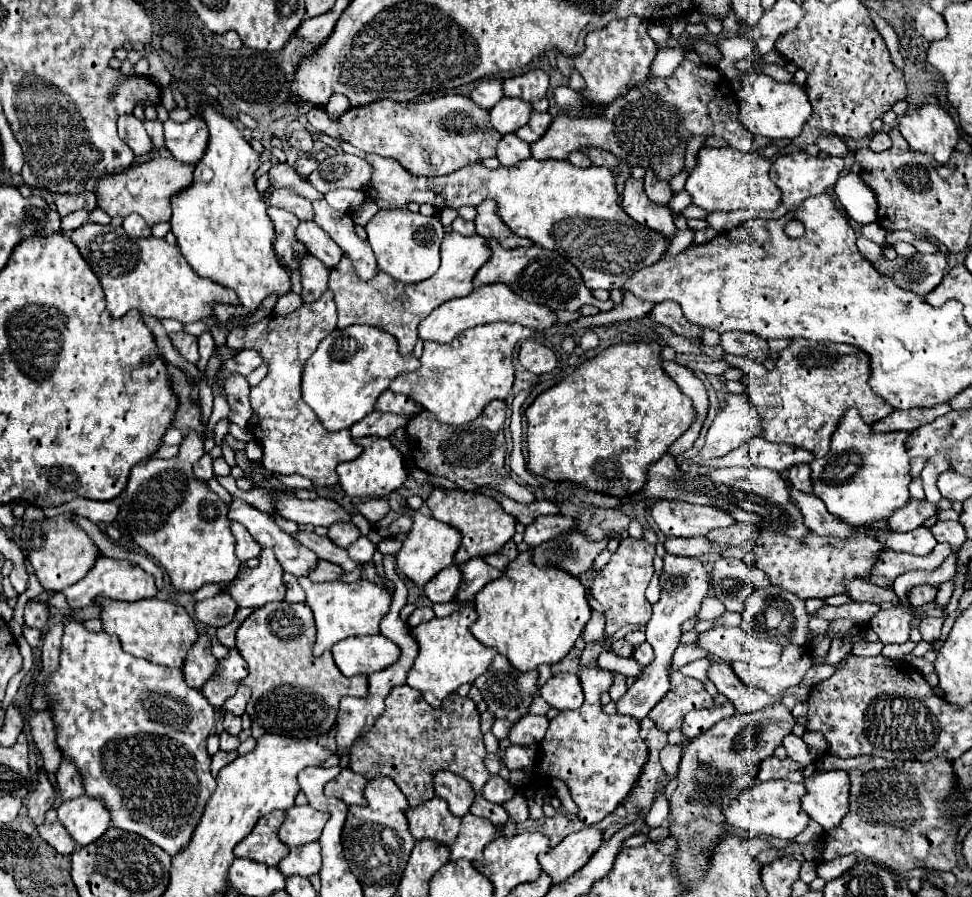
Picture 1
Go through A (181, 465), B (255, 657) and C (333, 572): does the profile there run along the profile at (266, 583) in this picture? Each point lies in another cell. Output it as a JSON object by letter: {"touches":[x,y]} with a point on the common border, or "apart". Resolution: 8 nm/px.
{"A":{"touches":[234,577]},"B":{"touches":[268,603]},"C":"apart"}

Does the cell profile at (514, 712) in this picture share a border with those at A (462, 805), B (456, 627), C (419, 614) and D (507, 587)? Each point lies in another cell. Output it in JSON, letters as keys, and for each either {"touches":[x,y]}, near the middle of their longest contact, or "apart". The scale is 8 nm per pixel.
{"A":"apart","B":{"touches":[485,670]},"C":"apart","D":{"touches":[512,665]}}

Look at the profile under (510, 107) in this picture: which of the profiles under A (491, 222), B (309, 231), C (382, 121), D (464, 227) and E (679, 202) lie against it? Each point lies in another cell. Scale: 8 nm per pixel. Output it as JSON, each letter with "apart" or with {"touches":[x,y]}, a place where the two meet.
{"A":"apart","B":"apart","C":{"touches":[492,127]},"D":"apart","E":"apart"}

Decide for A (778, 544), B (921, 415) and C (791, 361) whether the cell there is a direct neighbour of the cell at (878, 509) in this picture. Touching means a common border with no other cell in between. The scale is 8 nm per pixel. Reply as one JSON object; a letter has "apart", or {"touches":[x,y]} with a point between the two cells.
{"A":{"touches":[869,523]},"B":{"touches":[888,431]},"C":{"touches":[837,426]}}

